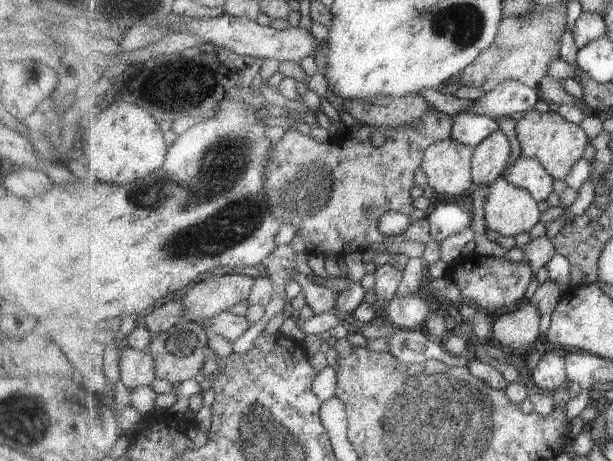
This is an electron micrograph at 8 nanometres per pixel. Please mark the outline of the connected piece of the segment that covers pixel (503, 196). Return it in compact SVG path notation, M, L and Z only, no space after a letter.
M503 175L489 186L484 218L487 228L502 236L515 237L539 223L541 209L530 191L509 183Z

